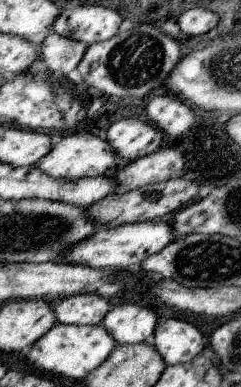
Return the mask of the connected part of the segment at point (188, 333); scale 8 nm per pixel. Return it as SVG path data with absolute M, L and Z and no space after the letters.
M173 318L155 324L151 346L159 352L167 366L175 366L187 364L195 356L199 356L199 352L207 350L201 338L203 336L199 334L199 330L195 330L195 326L191 326L191 322Z

